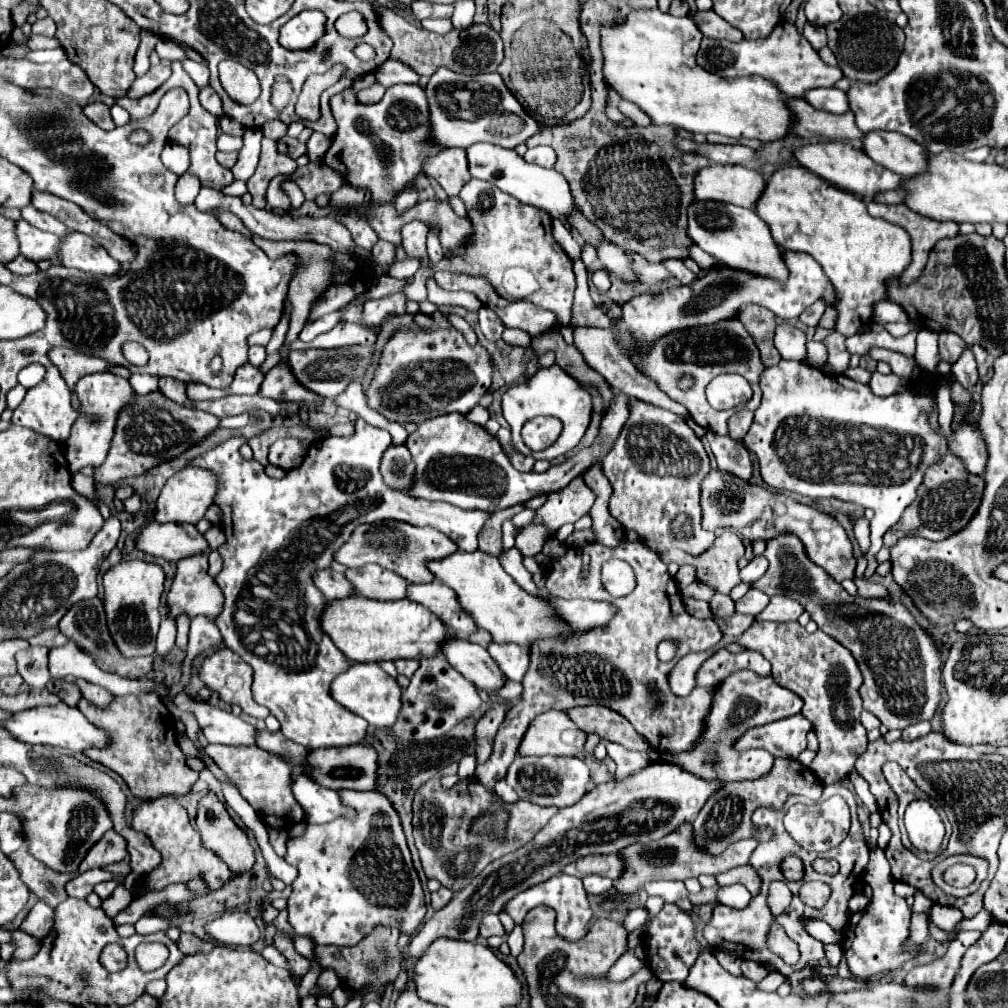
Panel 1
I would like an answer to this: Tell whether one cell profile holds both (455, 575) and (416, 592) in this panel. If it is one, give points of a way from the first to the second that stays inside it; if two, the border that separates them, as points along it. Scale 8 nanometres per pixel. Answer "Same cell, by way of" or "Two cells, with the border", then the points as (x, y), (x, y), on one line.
Two cells, with the border (434, 580), (450, 587), (454, 591), (457, 601), (475, 620), (476, 626)

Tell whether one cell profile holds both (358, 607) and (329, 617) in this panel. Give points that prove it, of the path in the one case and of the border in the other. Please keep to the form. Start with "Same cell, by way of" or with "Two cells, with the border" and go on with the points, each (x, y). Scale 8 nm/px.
Same cell, by way of (345, 615)

